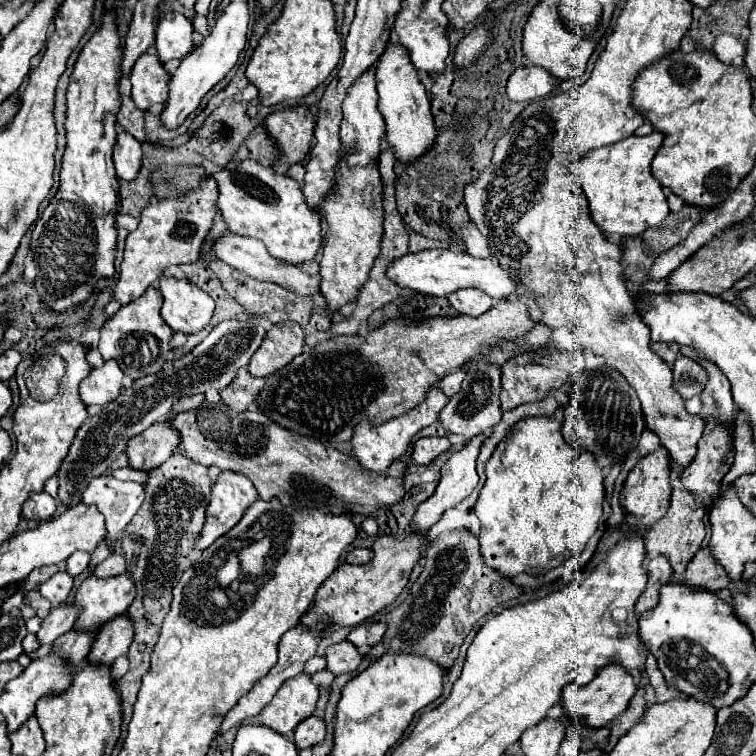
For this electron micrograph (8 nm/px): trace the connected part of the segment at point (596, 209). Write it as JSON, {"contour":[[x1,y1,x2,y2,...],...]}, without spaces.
{"contour":[[652,131,646,137,630,135,614,145,594,149,572,167,572,175,582,183,588,199,590,217,606,237,636,237,648,227,660,225,670,213,662,185,650,173,650,161,654,159,662,139,664,135,660,131]]}

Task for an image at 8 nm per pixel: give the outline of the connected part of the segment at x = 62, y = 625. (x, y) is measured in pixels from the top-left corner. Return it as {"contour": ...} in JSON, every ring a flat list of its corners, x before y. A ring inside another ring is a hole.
{"contour":[[60,603,52,607,50,615,42,621,40,631,36,633,40,643,42,645,54,643,62,633,70,631,74,627,74,621,78,619,78,613,80,613,80,607,74,603]]}

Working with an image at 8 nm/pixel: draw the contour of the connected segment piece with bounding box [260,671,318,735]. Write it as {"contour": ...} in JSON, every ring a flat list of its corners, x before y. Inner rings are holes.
{"contour":[[302,671,284,681,274,699,260,711,262,723,282,735,290,735,300,721,310,717,318,701,318,687,310,679,312,677]]}

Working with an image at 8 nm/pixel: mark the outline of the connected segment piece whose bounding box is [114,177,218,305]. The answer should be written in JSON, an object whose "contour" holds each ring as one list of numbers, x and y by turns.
{"contour":[[206,177,200,187,178,197,160,199,154,205,142,209,142,219,136,231,126,237,126,251,122,261,122,277,118,279,114,299,122,305,136,301,156,277,170,265,194,263,200,257,202,243,214,225,218,189,212,177]]}

